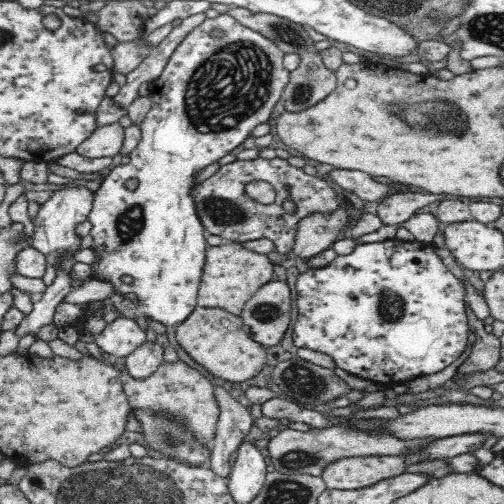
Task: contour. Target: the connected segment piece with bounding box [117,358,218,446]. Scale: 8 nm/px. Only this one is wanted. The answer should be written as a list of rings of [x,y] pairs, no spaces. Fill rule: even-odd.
[[[180,358],[176,362],[163,361],[146,378],[134,378],[125,364],[117,370],[131,408],[149,408],[153,412],[165,410],[169,416],[178,418],[176,423],[185,424],[203,444],[212,445],[218,420],[218,403],[214,399],[214,386],[210,383],[211,380],[204,377],[200,371],[190,367]]]

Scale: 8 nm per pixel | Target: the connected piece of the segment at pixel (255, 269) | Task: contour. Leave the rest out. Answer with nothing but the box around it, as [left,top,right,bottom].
[197,242,274,316]

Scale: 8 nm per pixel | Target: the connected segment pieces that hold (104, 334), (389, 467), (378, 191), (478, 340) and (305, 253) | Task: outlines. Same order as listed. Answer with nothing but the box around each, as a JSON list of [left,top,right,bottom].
[[95,316,146,360],[321,456,408,489],[330,169,390,200],[457,304,501,372],[292,207,353,259]]

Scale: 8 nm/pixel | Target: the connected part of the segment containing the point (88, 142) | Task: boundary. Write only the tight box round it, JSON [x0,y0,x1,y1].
[77,123,124,158]

